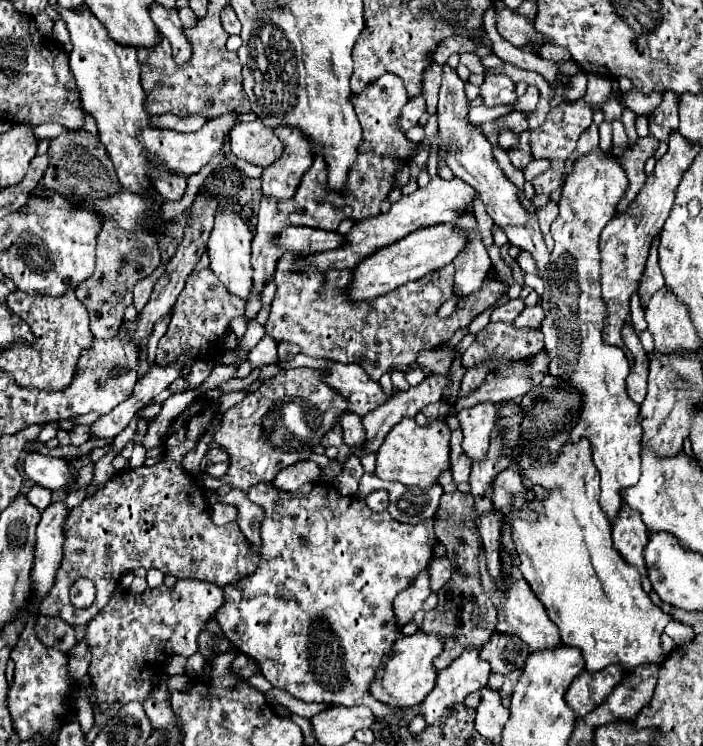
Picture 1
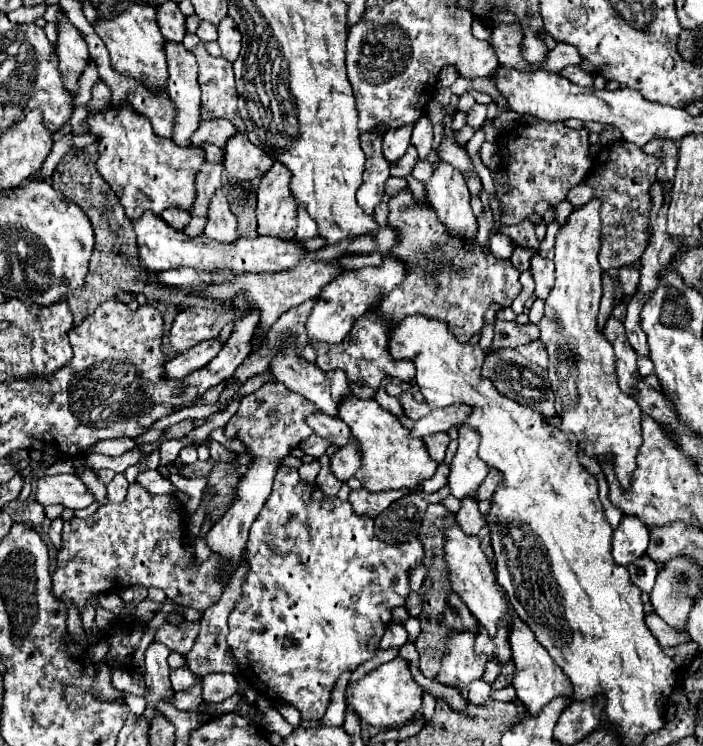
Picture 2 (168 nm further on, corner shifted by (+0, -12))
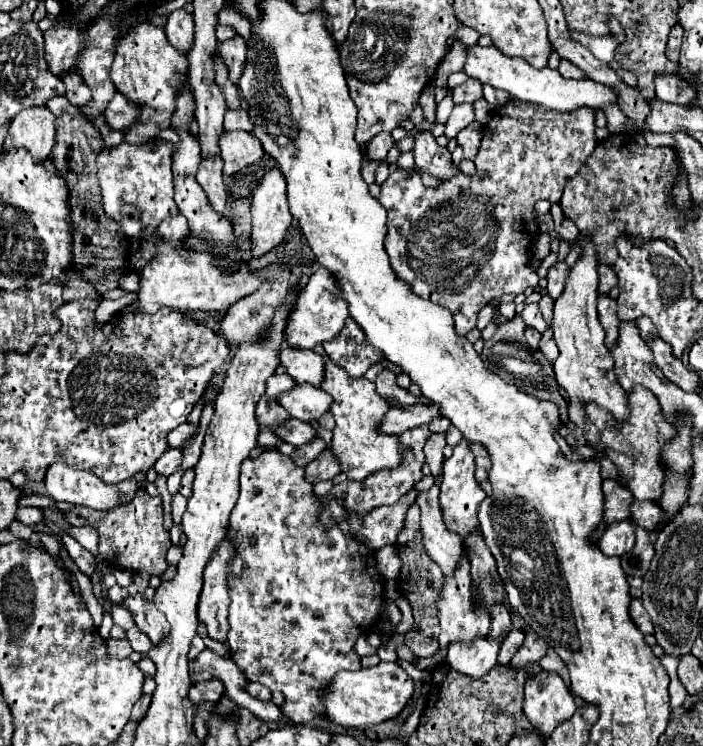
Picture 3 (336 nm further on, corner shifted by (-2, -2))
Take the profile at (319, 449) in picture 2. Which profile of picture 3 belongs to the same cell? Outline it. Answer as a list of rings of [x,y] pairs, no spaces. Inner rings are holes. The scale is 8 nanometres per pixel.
[[[286,420],[282,426],[276,426],[272,430],[282,442],[290,442],[294,446],[302,446],[306,442],[310,442],[312,438],[316,438],[316,432],[312,430],[312,426],[308,422],[302,422],[302,420]]]

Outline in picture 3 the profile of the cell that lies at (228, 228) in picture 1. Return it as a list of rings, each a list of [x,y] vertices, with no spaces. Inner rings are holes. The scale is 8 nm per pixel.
[[[202,158],[198,166],[198,182],[202,190],[206,190],[206,196],[210,198],[210,204],[226,204],[226,190],[222,182],[222,158]]]

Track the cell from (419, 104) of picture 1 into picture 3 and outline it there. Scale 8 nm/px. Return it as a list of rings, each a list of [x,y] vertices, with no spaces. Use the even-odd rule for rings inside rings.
[[[378,134],[378,138],[372,138],[366,144],[366,158],[374,158],[374,160],[384,160],[388,150],[394,146],[390,134]]]

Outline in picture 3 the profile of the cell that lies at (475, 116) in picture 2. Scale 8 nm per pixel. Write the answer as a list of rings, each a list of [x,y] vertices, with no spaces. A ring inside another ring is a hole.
[[[456,104],[452,114],[446,120],[446,128],[444,134],[448,138],[454,138],[462,128],[466,128],[470,122],[474,122],[474,110],[472,104]]]

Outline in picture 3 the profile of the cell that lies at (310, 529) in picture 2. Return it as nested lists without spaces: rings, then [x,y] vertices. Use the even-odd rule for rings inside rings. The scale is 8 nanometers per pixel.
[[[268,450],[258,458],[242,462],[240,496],[230,514],[226,534],[238,546],[228,582],[230,658],[250,682],[260,682],[284,694],[280,710],[292,724],[308,724],[322,714],[320,696],[336,672],[360,668],[354,642],[358,636],[374,630],[384,602],[384,580],[376,568],[376,552],[354,536],[362,518],[350,518],[350,534],[344,536],[336,526],[318,526],[318,506],[322,506],[322,500],[312,496],[312,484],[304,480],[304,470],[290,456]]]

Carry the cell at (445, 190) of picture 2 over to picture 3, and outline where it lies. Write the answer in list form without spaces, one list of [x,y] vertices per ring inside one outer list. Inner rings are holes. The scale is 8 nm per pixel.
[[[422,128],[416,136],[414,136],[414,160],[416,160],[416,166],[430,172],[432,176],[436,178],[442,178],[442,180],[448,180],[452,176],[456,176],[460,170],[452,164],[452,158],[450,158],[450,152],[448,148],[440,148],[434,140],[434,136]]]

